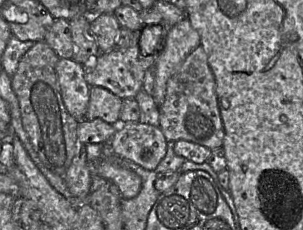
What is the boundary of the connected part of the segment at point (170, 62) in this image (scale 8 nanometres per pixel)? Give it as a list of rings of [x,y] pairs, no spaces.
[[[187,17],[179,21],[166,35],[164,48],[156,61],[156,78],[152,94],[159,107],[165,100],[169,78],[200,44],[200,34]]]

